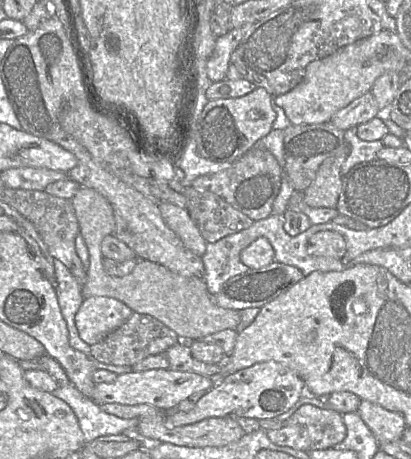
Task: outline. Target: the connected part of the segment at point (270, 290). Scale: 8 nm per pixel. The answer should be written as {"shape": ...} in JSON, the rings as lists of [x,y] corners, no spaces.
{"shape":[[[273,261],[265,267],[249,269],[248,272],[244,274],[230,278],[224,283],[221,290],[213,296],[214,302],[221,308],[236,311],[241,311],[247,308],[260,309],[265,304],[285,293],[303,277],[303,273],[298,268]]]}

